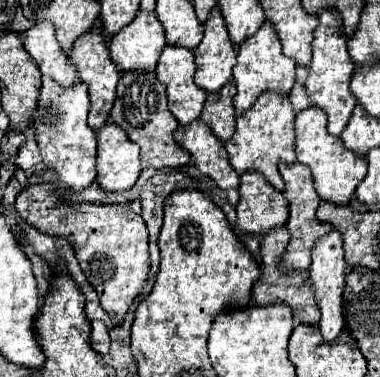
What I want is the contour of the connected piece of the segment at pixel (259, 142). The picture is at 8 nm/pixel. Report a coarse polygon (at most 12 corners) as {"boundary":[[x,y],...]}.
{"boundary":[[265,92],[225,142],[237,174],[255,170],[285,190],[279,162],[295,162],[295,112]]}

